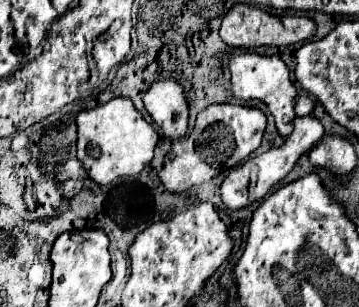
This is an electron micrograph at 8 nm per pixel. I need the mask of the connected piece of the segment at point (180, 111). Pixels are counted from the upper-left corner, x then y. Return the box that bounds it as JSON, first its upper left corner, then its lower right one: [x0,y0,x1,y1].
[144,81,188,139]

